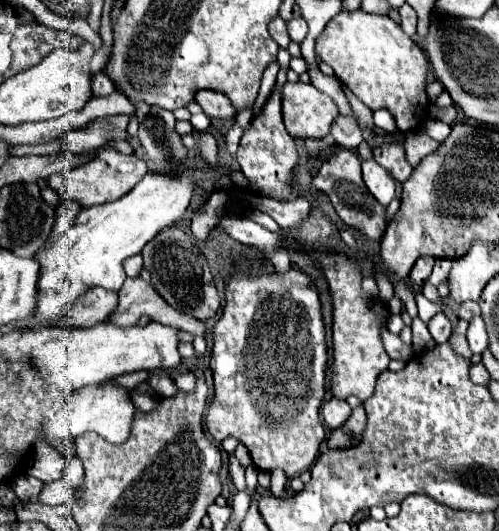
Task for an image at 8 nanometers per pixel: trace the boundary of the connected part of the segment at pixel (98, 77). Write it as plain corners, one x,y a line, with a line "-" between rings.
100,71
93,76
92,93
94,93
94,95
106,97
106,95
110,95
110,93
114,93
114,91
116,91
116,89
114,89
114,83
110,81
104,72

